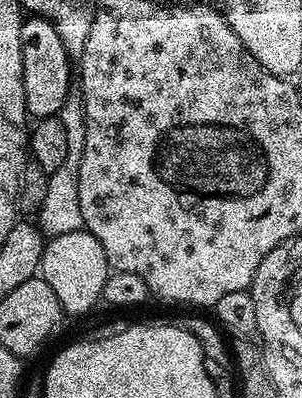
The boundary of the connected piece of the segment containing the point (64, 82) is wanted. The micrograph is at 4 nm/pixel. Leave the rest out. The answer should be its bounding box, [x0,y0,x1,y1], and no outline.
[19,16,73,118]

